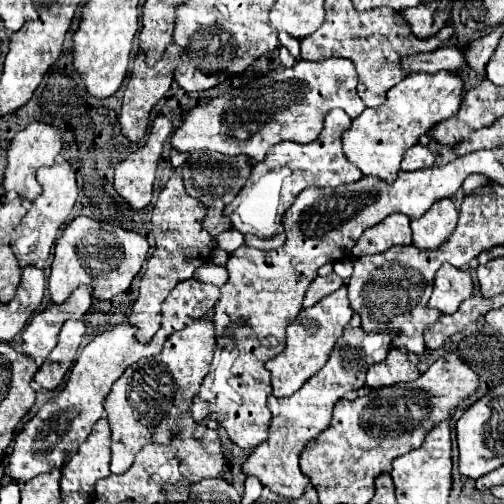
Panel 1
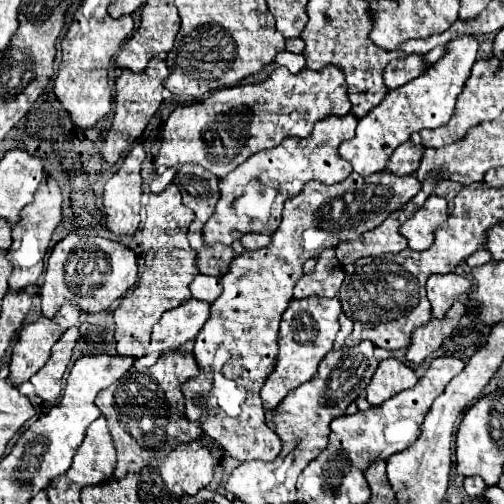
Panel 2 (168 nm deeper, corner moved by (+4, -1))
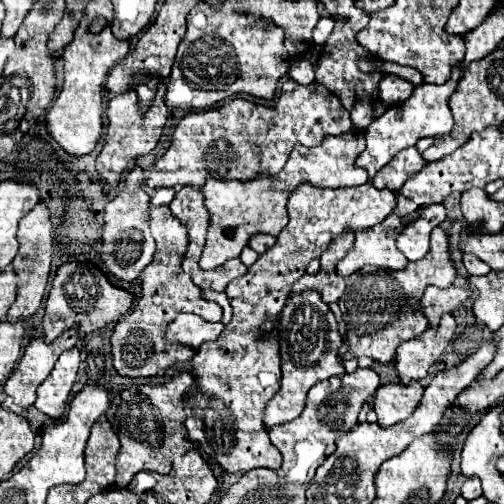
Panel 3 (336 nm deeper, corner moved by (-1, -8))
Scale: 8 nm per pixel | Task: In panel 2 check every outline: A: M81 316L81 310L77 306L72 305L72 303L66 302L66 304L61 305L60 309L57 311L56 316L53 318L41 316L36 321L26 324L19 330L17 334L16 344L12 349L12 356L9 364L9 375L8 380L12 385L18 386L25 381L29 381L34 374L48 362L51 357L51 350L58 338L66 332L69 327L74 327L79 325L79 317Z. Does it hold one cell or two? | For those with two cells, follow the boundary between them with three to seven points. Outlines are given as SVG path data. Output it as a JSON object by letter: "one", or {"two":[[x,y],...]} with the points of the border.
{"A":"one"}

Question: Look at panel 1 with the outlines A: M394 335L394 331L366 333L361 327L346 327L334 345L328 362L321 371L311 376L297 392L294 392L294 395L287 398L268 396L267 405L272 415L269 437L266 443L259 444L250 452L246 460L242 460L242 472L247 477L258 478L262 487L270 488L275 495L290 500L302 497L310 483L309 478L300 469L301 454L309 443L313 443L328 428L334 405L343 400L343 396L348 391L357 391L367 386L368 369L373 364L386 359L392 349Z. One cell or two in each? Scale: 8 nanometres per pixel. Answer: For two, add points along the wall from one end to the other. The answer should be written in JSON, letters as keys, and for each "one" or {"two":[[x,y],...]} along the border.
{"A":"one"}

